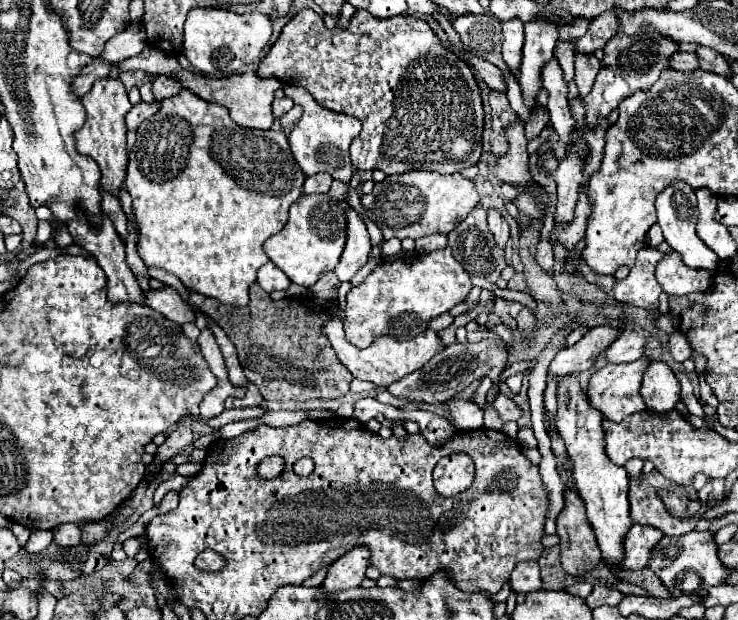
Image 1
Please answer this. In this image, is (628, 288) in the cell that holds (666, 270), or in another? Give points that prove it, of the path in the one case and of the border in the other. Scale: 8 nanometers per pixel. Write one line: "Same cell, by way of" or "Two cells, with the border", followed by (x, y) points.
Two cells, with the border (663, 291), (656, 280), (655, 269), (660, 260), (664, 258), (664, 254)

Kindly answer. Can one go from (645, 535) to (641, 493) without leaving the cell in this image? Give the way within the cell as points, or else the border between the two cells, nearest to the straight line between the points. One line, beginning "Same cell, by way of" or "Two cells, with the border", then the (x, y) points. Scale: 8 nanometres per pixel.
Two cells, with the border (635, 523), (653, 526), (654, 528), (661, 530), (665, 535)

